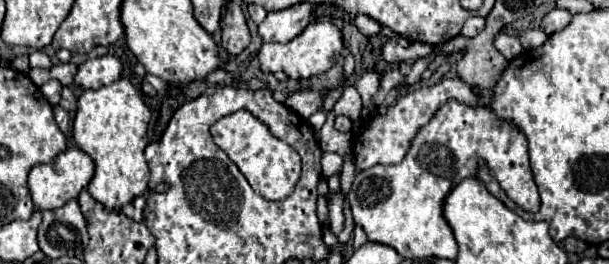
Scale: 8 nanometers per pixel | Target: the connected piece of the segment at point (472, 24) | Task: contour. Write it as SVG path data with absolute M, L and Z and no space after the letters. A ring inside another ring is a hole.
M468 18L462 28L462 36L476 36L484 30L484 18Z

